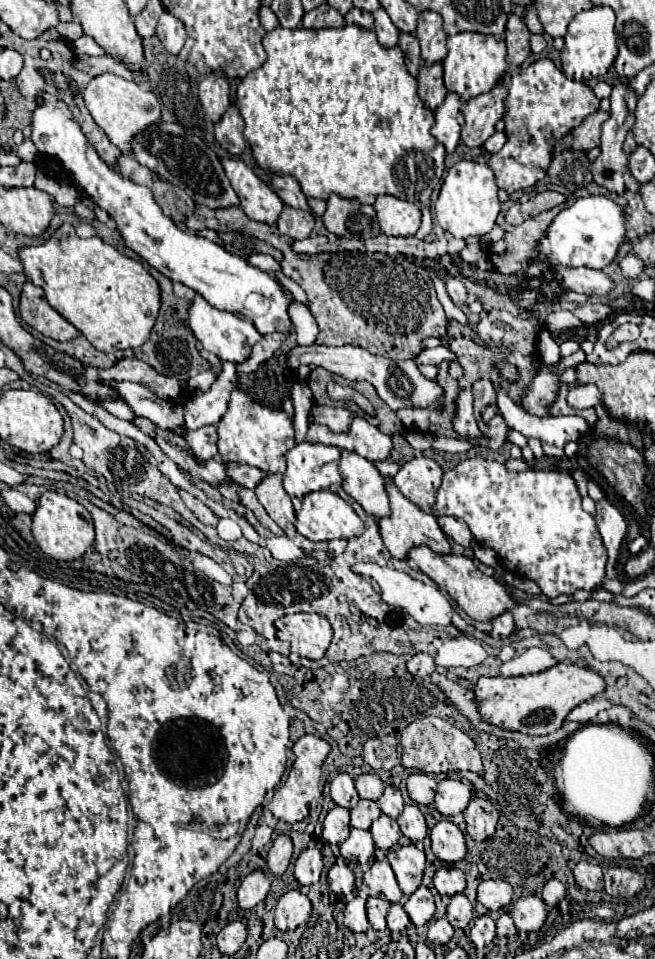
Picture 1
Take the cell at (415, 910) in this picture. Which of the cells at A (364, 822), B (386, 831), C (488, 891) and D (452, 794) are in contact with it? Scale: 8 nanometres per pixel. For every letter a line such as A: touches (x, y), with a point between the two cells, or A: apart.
A: apart
B: apart
C: apart
D: apart

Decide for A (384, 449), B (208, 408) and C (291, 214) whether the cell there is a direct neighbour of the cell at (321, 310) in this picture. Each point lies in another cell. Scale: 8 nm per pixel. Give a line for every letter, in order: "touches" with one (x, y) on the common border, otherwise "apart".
A: apart
B: apart
C: touches (282, 233)

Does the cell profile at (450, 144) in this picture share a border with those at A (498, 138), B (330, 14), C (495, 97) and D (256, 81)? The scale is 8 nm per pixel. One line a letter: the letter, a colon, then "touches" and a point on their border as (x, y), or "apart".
A: apart
B: apart
C: touches (462, 124)
D: touches (434, 136)

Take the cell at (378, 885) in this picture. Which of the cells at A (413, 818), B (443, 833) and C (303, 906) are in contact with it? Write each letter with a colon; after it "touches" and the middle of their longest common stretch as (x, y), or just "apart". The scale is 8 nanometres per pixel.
A: apart
B: apart
C: apart

